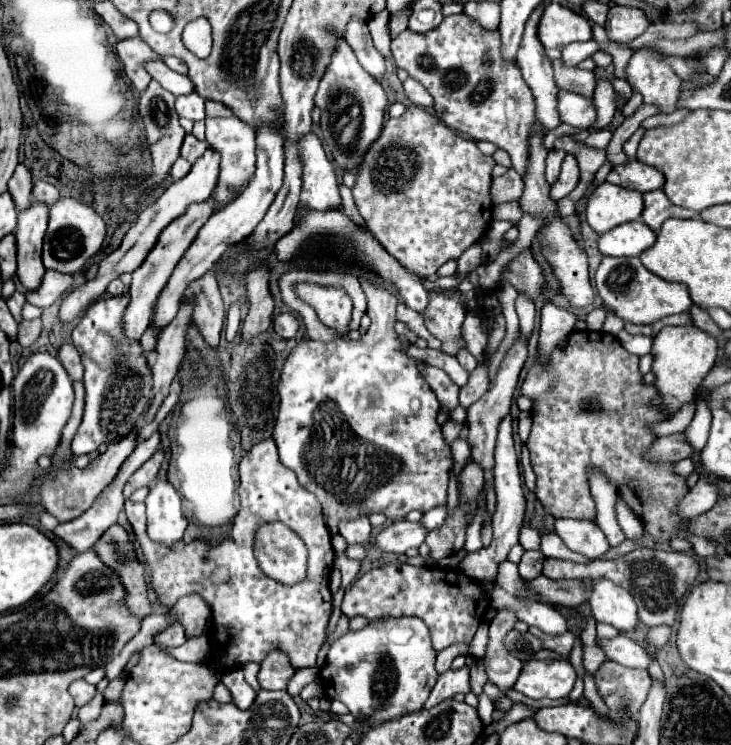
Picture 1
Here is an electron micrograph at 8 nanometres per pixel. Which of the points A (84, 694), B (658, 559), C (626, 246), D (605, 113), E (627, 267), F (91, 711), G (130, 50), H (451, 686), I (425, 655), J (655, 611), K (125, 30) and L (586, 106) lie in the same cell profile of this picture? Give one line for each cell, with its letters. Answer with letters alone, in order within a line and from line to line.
A
B J
C
D
E
F
G
H
I
K
L

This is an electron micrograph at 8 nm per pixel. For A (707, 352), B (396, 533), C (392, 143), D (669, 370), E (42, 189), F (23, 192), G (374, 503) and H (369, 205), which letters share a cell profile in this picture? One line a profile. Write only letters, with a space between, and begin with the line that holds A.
A D
B
C H
E
F
G

